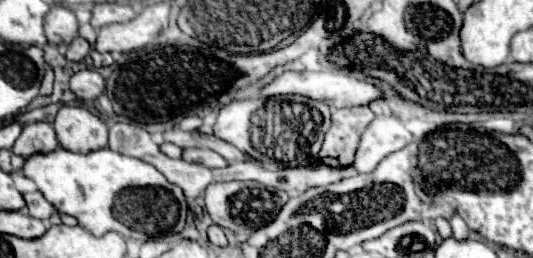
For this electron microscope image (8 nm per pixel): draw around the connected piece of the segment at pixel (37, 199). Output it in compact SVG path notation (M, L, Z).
M32 192L32 194L24 194L24 200L26 200L26 208L28 208L28 214L34 216L34 218L40 218L40 220L46 220L50 218L56 208L44 198L42 192Z

